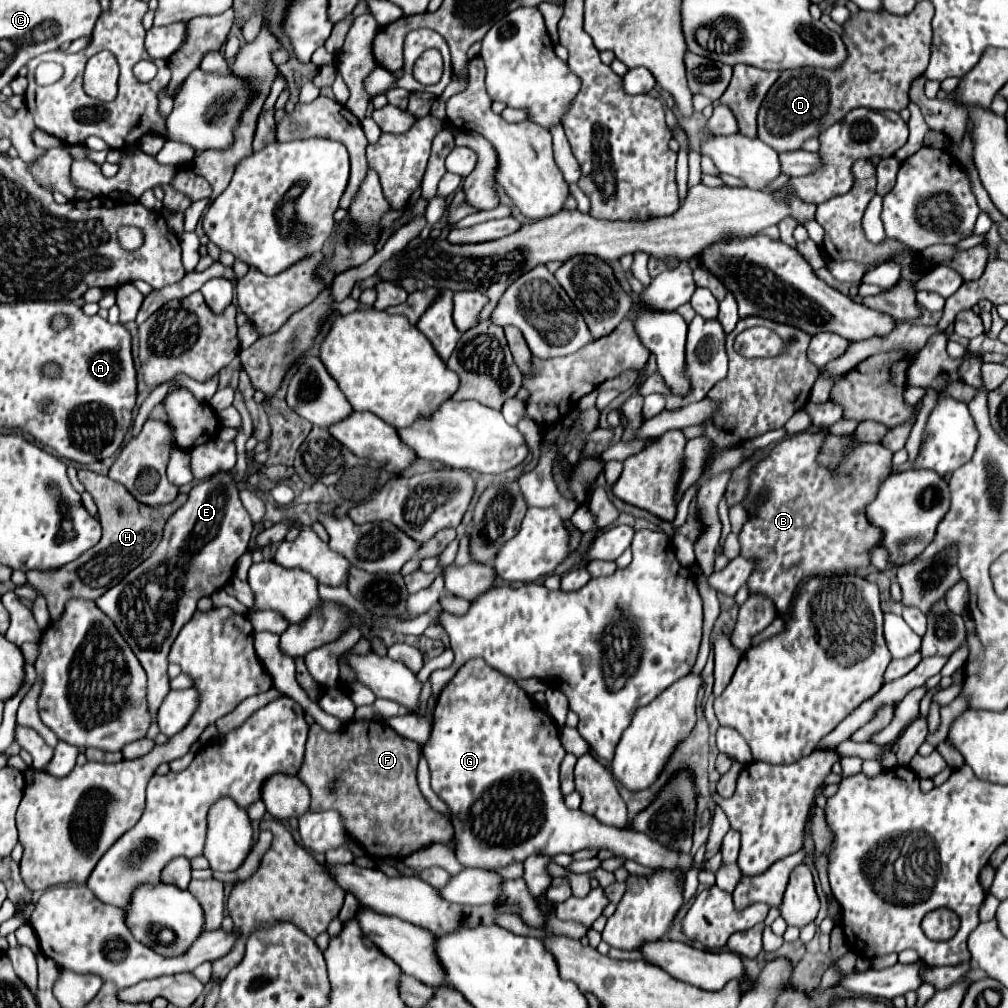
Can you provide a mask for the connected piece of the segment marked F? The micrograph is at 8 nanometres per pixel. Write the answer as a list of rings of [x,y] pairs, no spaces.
[[[352,719],[336,733],[312,725],[298,777],[310,789],[312,811],[340,811],[346,831],[372,859],[404,859],[434,843],[450,845],[454,839],[450,819],[432,809],[418,789],[418,755],[418,743],[398,737],[380,721]]]

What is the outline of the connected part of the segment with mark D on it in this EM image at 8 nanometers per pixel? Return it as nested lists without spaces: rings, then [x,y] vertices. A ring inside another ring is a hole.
[[[920,1],[916,9],[910,15],[898,17],[892,13],[868,13],[860,11],[858,15],[852,15],[852,19],[844,25],[844,43],[848,49],[848,59],[842,67],[834,71],[814,69],[814,67],[802,67],[802,69],[788,69],[780,73],[780,79],[772,85],[768,91],[760,111],[758,111],[758,137],[770,145],[778,153],[798,151],[802,149],[802,143],[810,137],[818,137],[822,129],[828,129],[830,125],[838,123],[848,111],[856,107],[870,107],[870,109],[890,109],[890,111],[902,111],[908,101],[908,87],[922,71],[926,71],[926,65],[930,61],[930,41],[932,41],[932,29],[930,21],[934,15],[934,5],[930,1]]]

